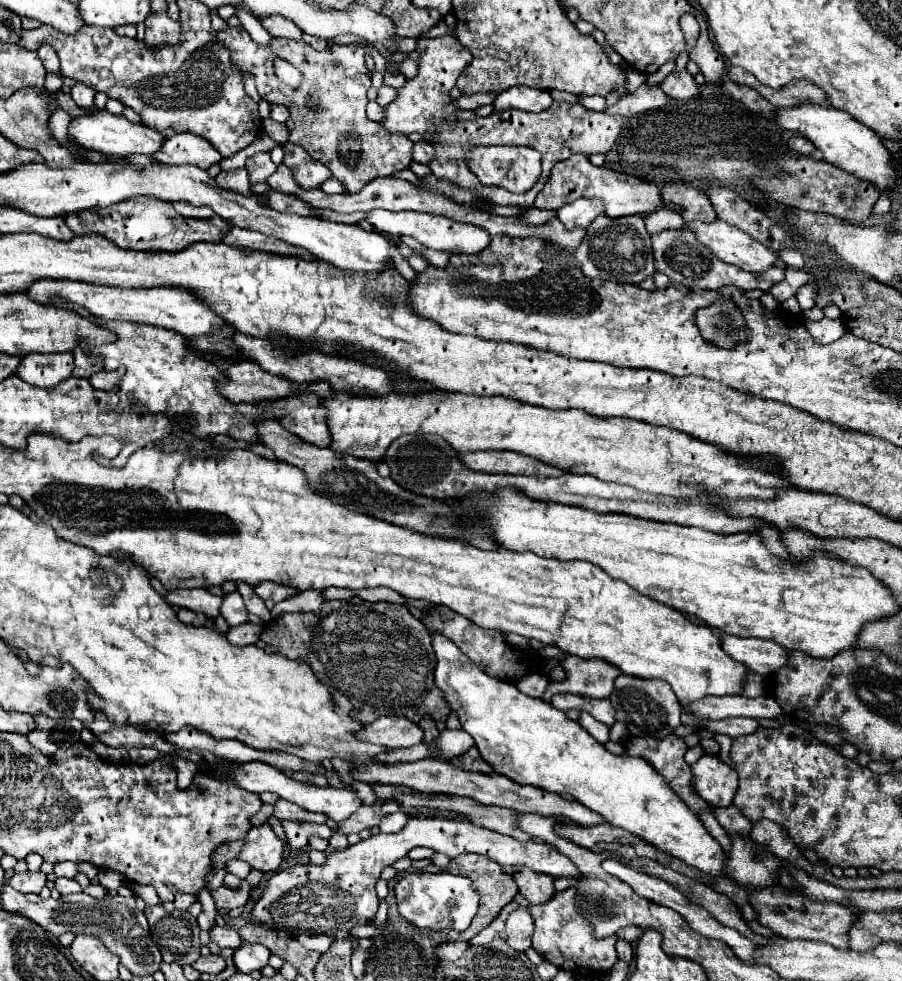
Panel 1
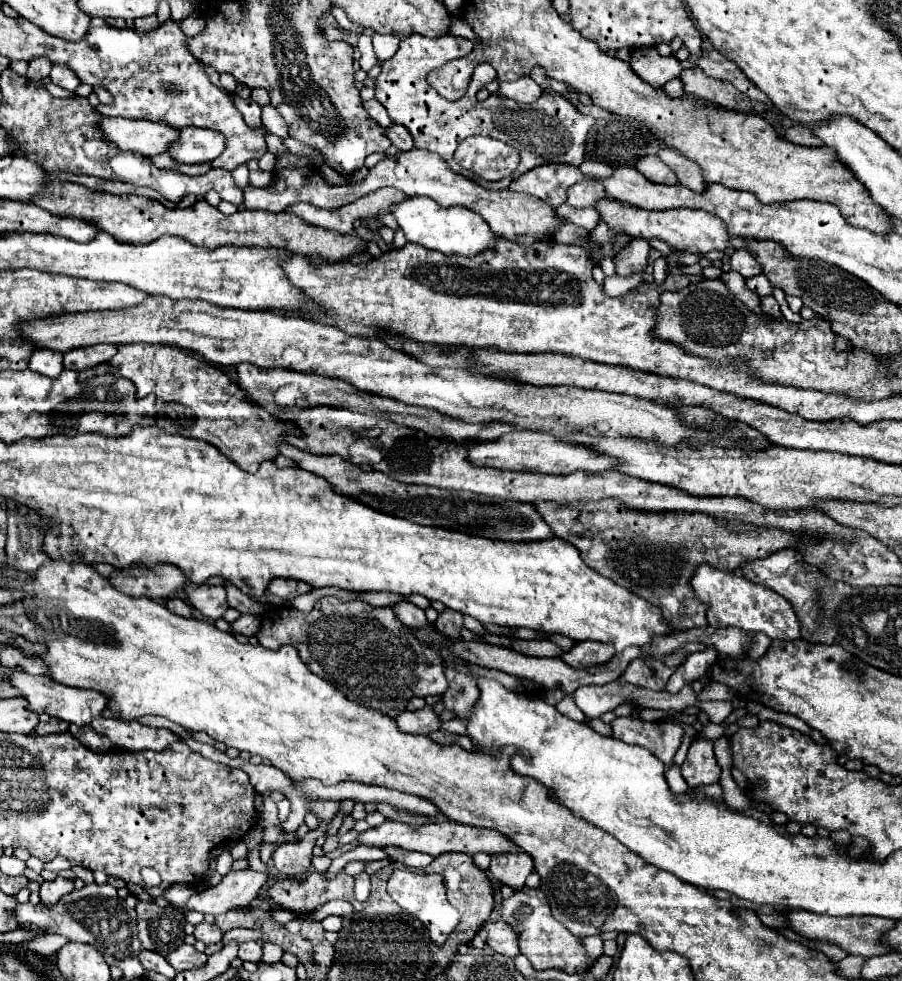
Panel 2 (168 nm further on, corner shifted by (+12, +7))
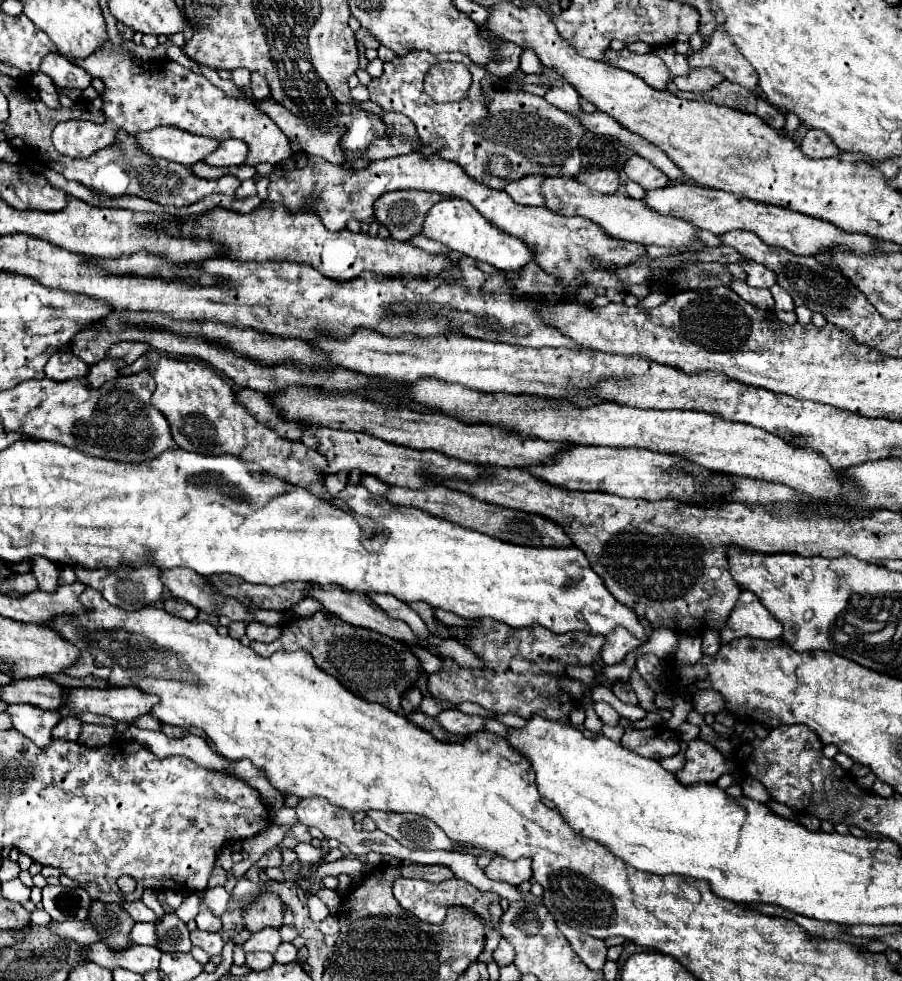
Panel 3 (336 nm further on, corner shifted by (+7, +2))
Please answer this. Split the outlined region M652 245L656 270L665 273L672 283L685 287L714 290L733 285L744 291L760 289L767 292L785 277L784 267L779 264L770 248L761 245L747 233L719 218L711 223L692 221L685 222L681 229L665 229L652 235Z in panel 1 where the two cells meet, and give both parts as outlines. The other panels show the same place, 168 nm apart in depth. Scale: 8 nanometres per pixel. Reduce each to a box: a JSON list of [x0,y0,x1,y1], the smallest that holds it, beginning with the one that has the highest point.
[[683,218,779,272],[652,228,785,292]]

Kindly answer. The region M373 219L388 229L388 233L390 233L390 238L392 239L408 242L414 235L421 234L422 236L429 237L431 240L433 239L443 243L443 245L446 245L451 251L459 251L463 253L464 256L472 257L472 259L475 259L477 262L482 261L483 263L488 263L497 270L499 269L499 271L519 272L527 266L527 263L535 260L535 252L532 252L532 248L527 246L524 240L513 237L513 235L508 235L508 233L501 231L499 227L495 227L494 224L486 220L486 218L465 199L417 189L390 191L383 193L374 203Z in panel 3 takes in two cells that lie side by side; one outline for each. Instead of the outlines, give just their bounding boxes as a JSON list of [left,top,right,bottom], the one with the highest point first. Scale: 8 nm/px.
[[373,189,453,242],[421,198,535,272]]

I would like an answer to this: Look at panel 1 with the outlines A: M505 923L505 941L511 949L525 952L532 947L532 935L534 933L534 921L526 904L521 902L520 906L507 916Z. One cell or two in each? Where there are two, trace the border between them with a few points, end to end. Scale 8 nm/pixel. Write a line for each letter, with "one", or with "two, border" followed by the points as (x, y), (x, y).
A: one

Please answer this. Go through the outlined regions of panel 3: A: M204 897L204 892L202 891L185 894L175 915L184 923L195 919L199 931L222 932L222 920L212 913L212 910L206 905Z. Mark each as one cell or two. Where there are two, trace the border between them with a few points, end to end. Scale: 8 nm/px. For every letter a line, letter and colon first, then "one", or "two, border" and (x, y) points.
A: two, border (194, 894), (198, 899), (198, 909), (195, 918)

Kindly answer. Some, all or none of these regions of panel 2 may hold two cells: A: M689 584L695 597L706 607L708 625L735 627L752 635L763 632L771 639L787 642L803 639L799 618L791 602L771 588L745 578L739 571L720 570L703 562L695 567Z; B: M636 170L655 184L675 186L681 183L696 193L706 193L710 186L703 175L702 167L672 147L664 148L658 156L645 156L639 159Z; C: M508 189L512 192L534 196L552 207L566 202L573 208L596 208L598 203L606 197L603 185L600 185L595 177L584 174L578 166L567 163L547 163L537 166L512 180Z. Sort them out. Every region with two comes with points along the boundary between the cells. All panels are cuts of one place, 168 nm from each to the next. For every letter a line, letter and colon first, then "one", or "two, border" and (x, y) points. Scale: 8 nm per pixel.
A: one
B: two, border (658, 156), (674, 172), (679, 182)
C: two, border (592, 177), (574, 183), (566, 191), (565, 201)

